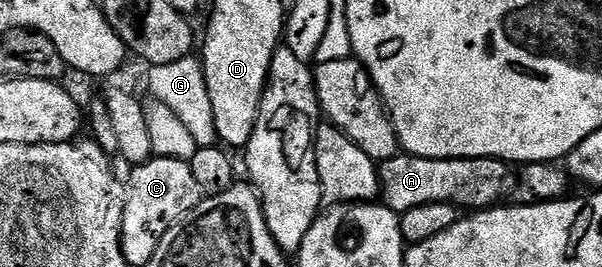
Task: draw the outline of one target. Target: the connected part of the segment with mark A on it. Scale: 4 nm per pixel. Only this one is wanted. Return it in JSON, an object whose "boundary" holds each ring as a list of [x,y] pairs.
{"boundary":[[[399,155],[381,162],[380,181],[384,186],[384,201],[395,213],[407,213],[412,207],[424,207],[424,203],[448,203],[466,211],[485,211],[497,206],[501,197],[509,198],[516,184],[516,173],[499,157],[457,157],[456,159],[428,159]]]}

